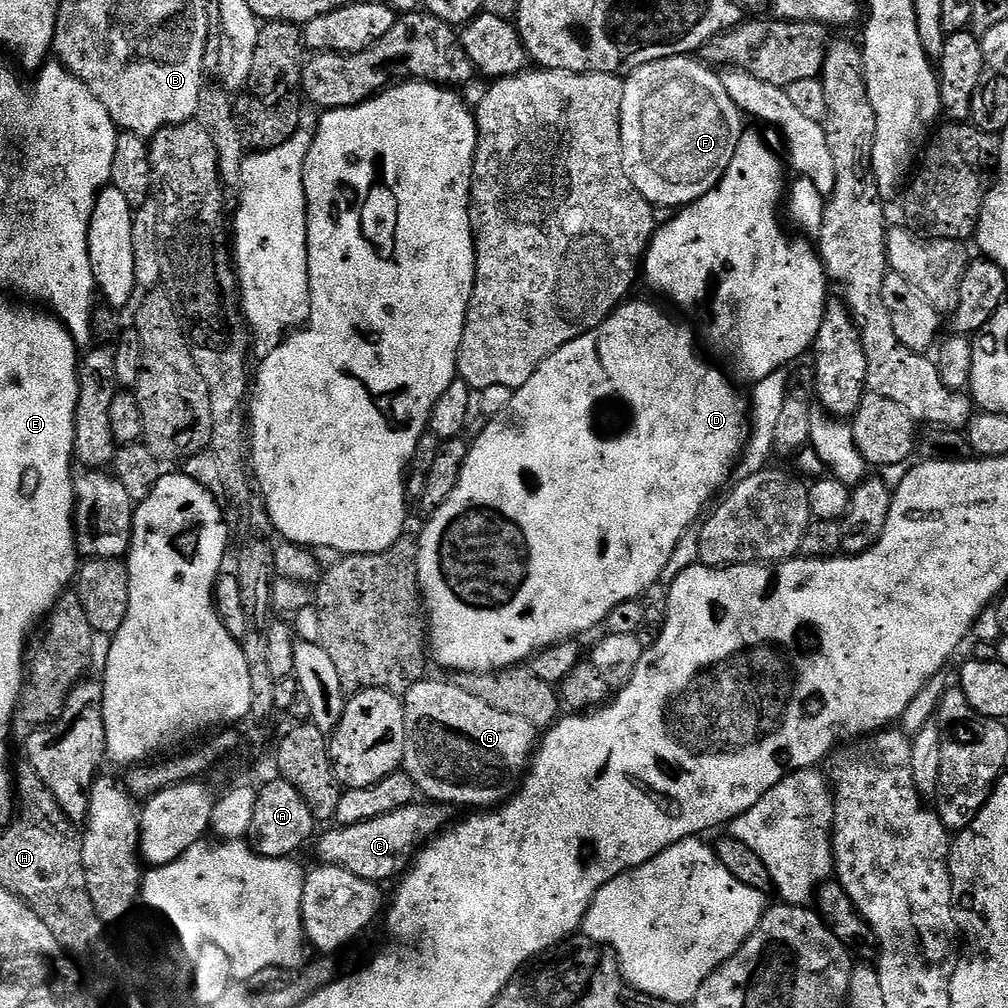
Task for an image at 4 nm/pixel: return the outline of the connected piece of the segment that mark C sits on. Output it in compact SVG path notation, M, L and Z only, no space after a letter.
M443 803L440 804L407 804L385 816L357 824L332 826L320 840L320 856L324 859L321 861L328 866L348 868L367 880L385 882L395 872L403 873L413 863L422 846L445 831L449 823L449 809Z

